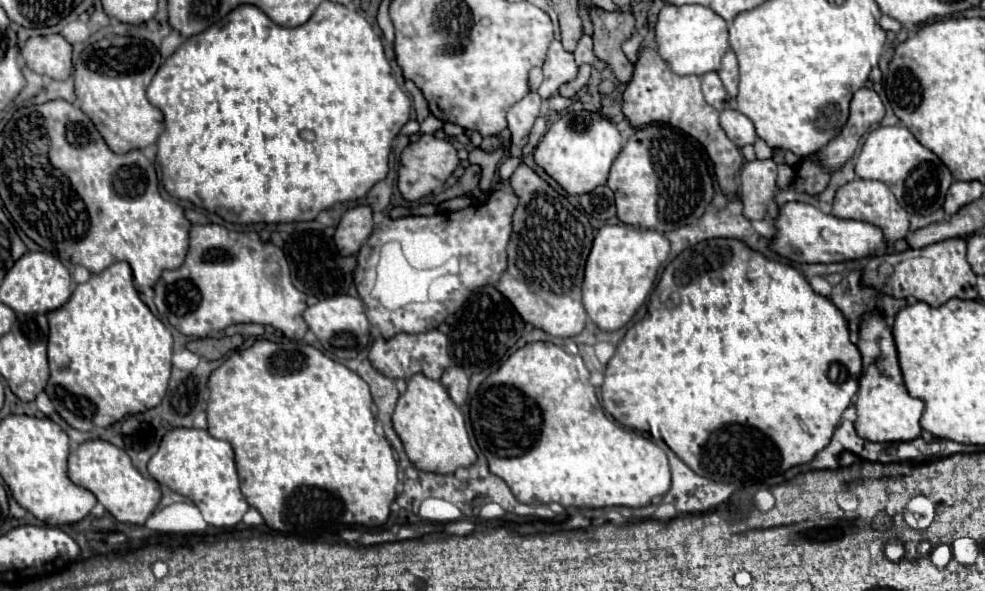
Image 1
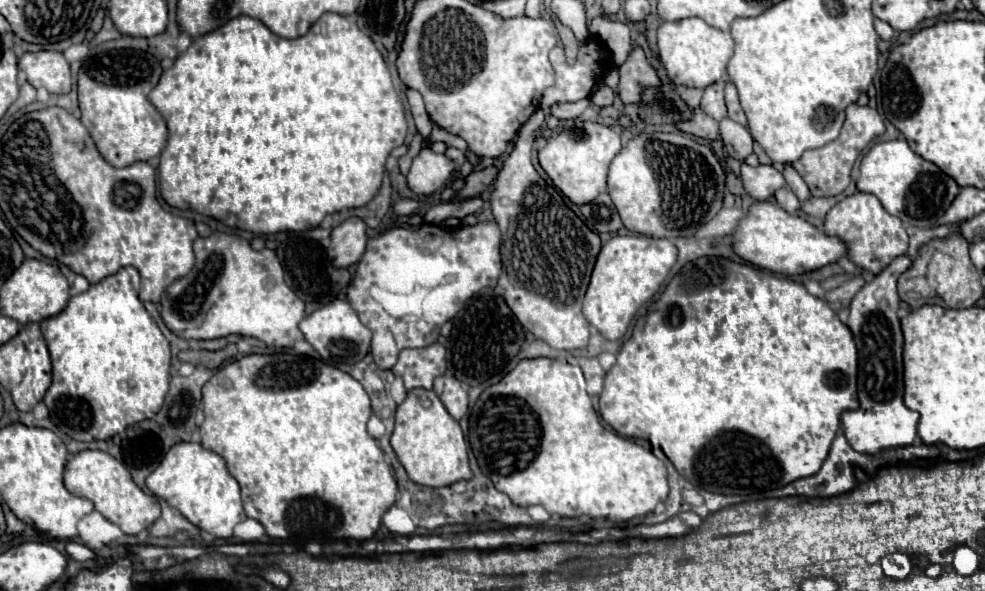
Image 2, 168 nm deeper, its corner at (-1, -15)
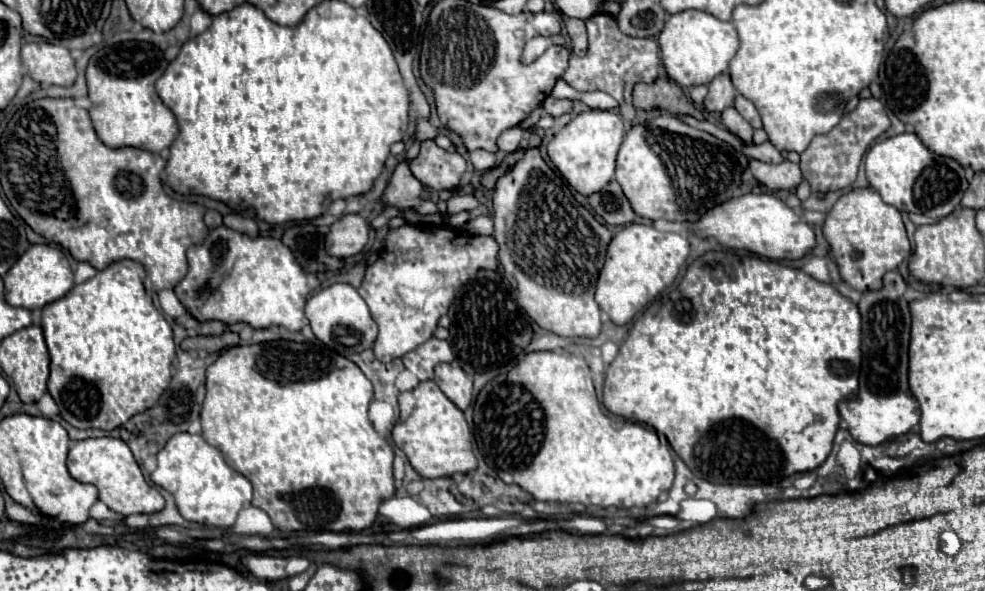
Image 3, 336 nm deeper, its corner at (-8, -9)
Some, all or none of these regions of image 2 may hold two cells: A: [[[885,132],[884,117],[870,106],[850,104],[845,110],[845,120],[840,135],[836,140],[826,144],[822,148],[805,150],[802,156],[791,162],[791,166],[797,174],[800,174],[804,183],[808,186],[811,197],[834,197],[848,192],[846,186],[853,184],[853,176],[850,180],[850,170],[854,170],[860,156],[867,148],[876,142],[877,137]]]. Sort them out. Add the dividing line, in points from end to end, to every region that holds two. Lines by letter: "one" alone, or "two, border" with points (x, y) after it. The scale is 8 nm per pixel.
A: one

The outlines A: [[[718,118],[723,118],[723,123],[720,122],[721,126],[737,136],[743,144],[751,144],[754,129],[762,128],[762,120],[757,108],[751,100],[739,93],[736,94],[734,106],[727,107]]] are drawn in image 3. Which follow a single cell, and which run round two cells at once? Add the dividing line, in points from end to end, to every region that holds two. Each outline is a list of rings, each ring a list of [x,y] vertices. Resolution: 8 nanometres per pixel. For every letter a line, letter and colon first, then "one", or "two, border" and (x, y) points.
A: two, border (734, 106), (736, 111), (753, 129)

